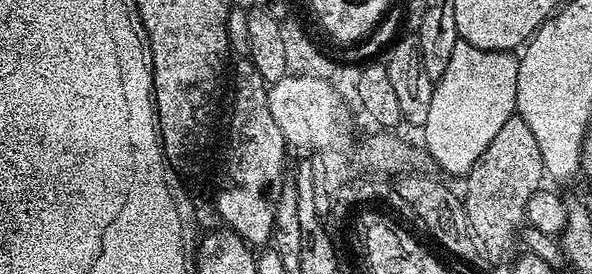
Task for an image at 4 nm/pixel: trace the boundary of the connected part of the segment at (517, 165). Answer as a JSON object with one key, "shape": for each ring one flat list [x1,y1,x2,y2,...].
{"shape":[[515,115,506,121,505,125,499,129,497,136,490,141,482,156,478,157,478,161,471,166,470,173,465,176,466,195,463,194,462,200,466,209,468,221,471,228,479,231,482,238,487,240,488,247,494,251,492,255,500,255,510,247,510,239,512,239,512,231,521,229,527,215,525,213,526,205,529,204,530,197,536,191,541,190,542,177,545,178,544,163,538,143,530,131,530,127,526,125,523,119]]}

